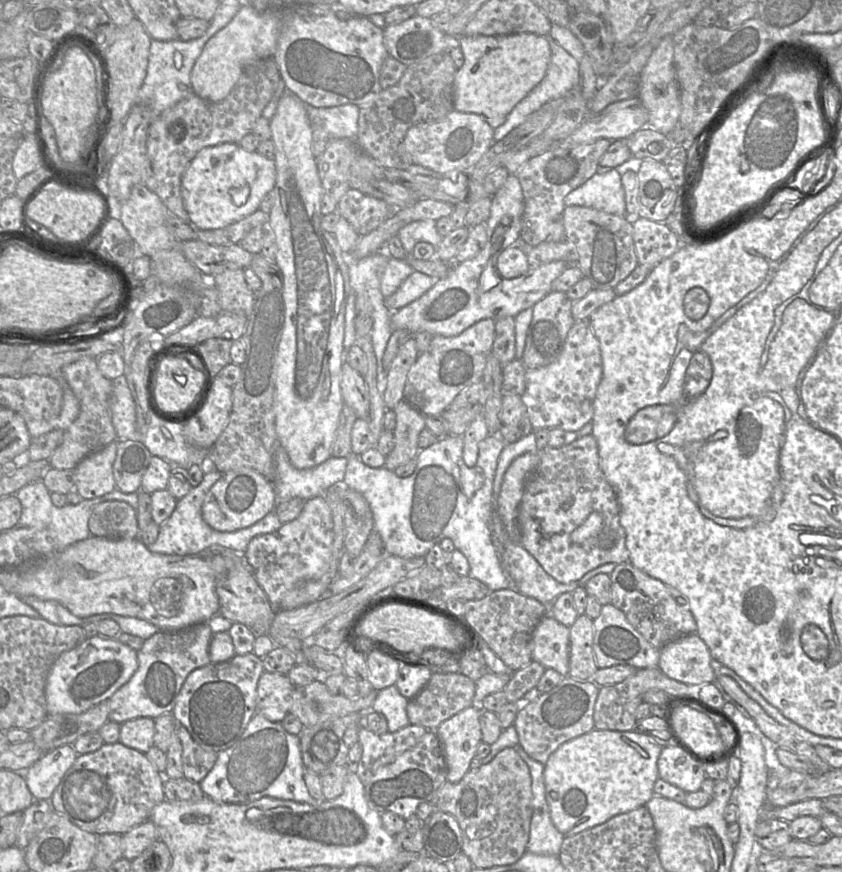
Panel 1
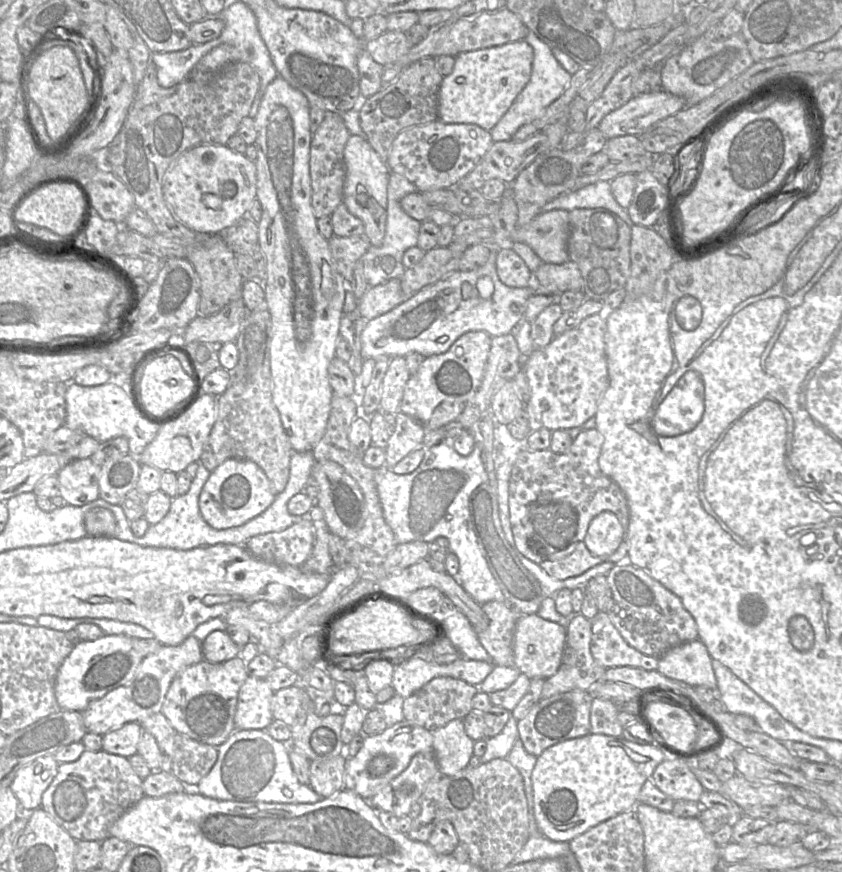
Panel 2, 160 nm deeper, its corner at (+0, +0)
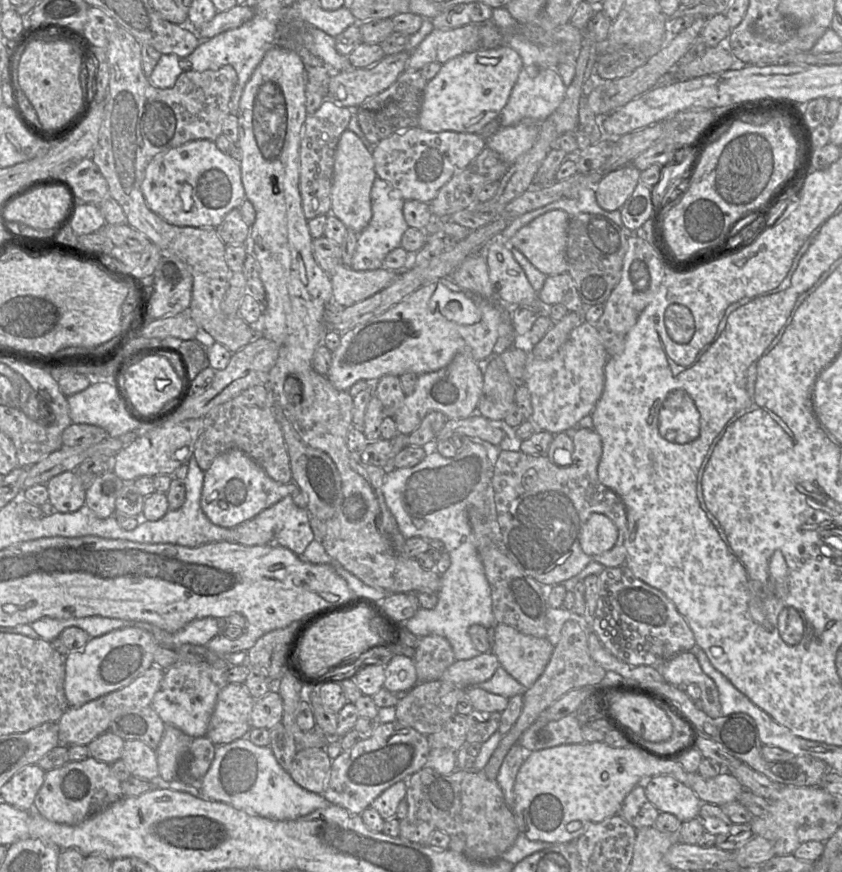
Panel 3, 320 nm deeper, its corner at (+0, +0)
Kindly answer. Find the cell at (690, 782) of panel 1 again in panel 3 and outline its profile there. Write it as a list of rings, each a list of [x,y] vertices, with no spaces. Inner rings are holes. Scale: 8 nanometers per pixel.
[[[653,776],[644,781],[647,799],[659,810],[676,816],[682,823],[699,814],[703,803],[688,785],[672,776]]]

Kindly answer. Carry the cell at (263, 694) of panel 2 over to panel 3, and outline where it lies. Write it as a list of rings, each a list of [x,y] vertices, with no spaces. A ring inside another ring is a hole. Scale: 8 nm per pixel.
[[[243,683],[227,684],[218,694],[206,737],[220,746],[244,738],[250,732],[255,699]]]

